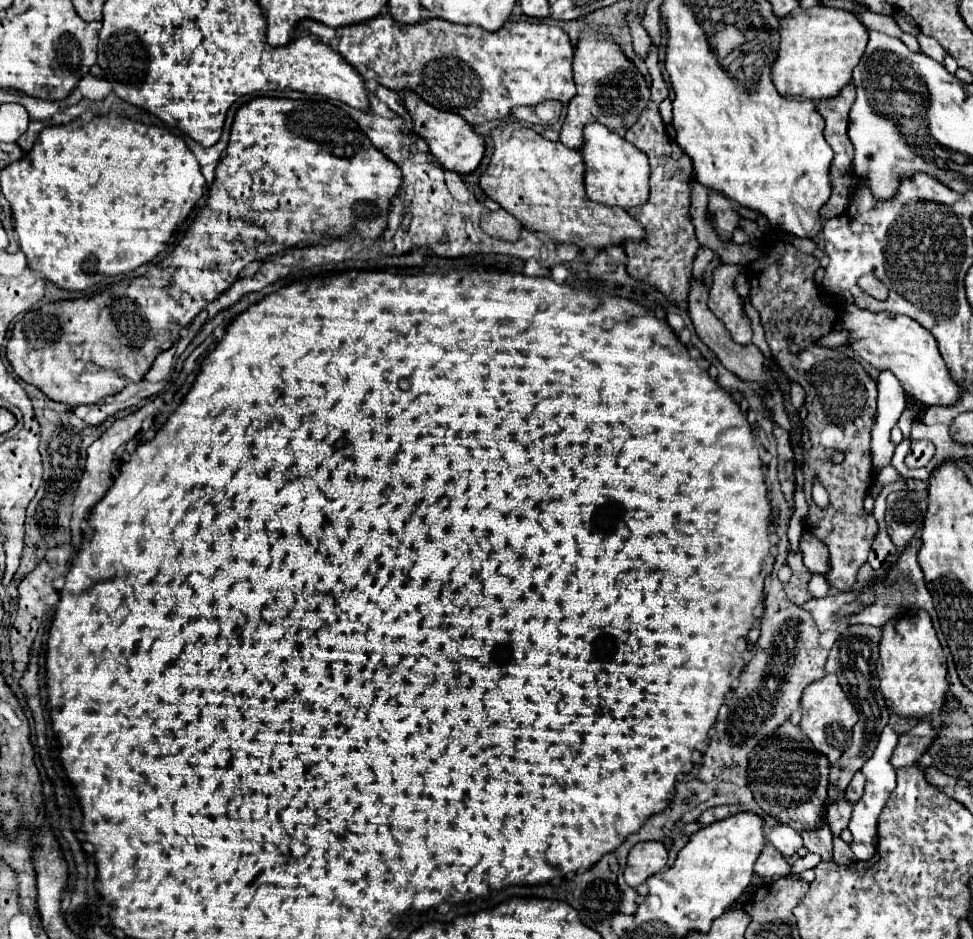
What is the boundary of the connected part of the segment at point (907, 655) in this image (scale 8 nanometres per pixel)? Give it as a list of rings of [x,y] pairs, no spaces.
[[[913,611],[897,619],[897,623],[883,625],[883,637],[879,643],[877,675],[881,679],[881,693],[893,713],[901,717],[927,717],[937,711],[947,697],[947,659],[937,633],[931,625],[931,617],[925,611]]]

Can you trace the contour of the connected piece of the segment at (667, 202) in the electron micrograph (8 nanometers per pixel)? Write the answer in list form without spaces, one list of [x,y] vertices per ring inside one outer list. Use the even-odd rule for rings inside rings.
[[[651,41],[651,49],[645,57],[645,63],[651,71],[653,83],[651,83],[651,99],[643,115],[637,119],[637,123],[627,131],[625,139],[631,141],[637,149],[647,153],[649,165],[651,165],[651,195],[649,201],[641,207],[627,209],[627,213],[633,219],[639,219],[639,223],[645,227],[645,237],[641,241],[627,241],[623,243],[625,255],[627,255],[627,271],[635,279],[647,281],[649,285],[657,287],[661,293],[667,295],[673,303],[683,303],[689,295],[691,287],[691,269],[693,261],[699,249],[699,241],[695,237],[695,227],[689,217],[691,209],[691,187],[693,187],[693,163],[689,155],[683,153],[679,145],[667,135],[665,123],[659,113],[659,103],[667,97],[667,85],[659,71],[659,57],[657,57],[657,45]]]

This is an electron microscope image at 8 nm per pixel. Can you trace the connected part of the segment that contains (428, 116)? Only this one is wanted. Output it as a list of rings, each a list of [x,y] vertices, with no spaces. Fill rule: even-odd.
[[[403,91],[403,105],[407,107],[407,113],[413,121],[415,135],[419,135],[429,145],[429,151],[435,155],[435,159],[439,161],[441,167],[445,167],[449,171],[457,171],[457,173],[471,173],[481,163],[483,151],[485,151],[485,141],[483,141],[483,137],[479,137],[473,131],[473,127],[469,123],[463,121],[463,117],[431,107],[429,103],[419,99],[419,95],[415,95],[411,91]]]

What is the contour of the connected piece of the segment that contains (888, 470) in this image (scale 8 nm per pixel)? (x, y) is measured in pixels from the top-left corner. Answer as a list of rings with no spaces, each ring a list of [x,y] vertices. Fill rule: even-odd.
[[[892,465],[885,466],[878,474],[876,475],[876,480],[881,484],[881,486],[886,486],[890,483],[893,483],[901,478],[901,475]]]

